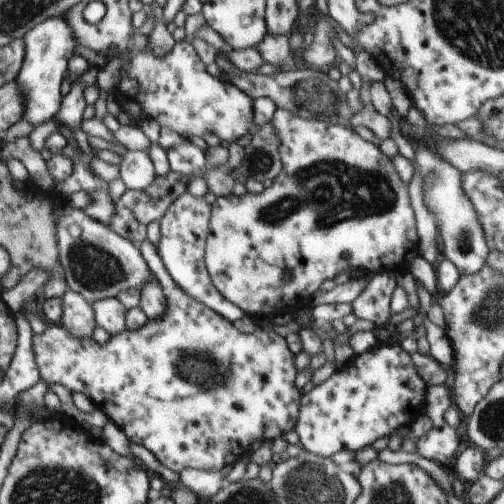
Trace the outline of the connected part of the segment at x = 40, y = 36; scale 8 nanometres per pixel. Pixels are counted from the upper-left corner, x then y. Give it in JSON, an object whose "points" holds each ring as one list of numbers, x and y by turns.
{"points":[[68,13,58,18,50,18,44,24,33,28,24,36,24,42,26,42,26,62,17,80,24,94,25,119,37,127,44,122,50,122,62,110,62,104,65,101,62,84,70,73,68,64,70,64,70,58,76,55,76,46,80,45,80,42,78,42,77,31,70,24]]}

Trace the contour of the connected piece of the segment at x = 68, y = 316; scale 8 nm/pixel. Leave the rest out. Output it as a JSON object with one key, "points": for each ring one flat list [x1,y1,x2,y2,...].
{"points":[[70,288,63,297,65,299,65,318,62,326,68,328,76,338,95,336,98,319,93,303,80,292]]}

